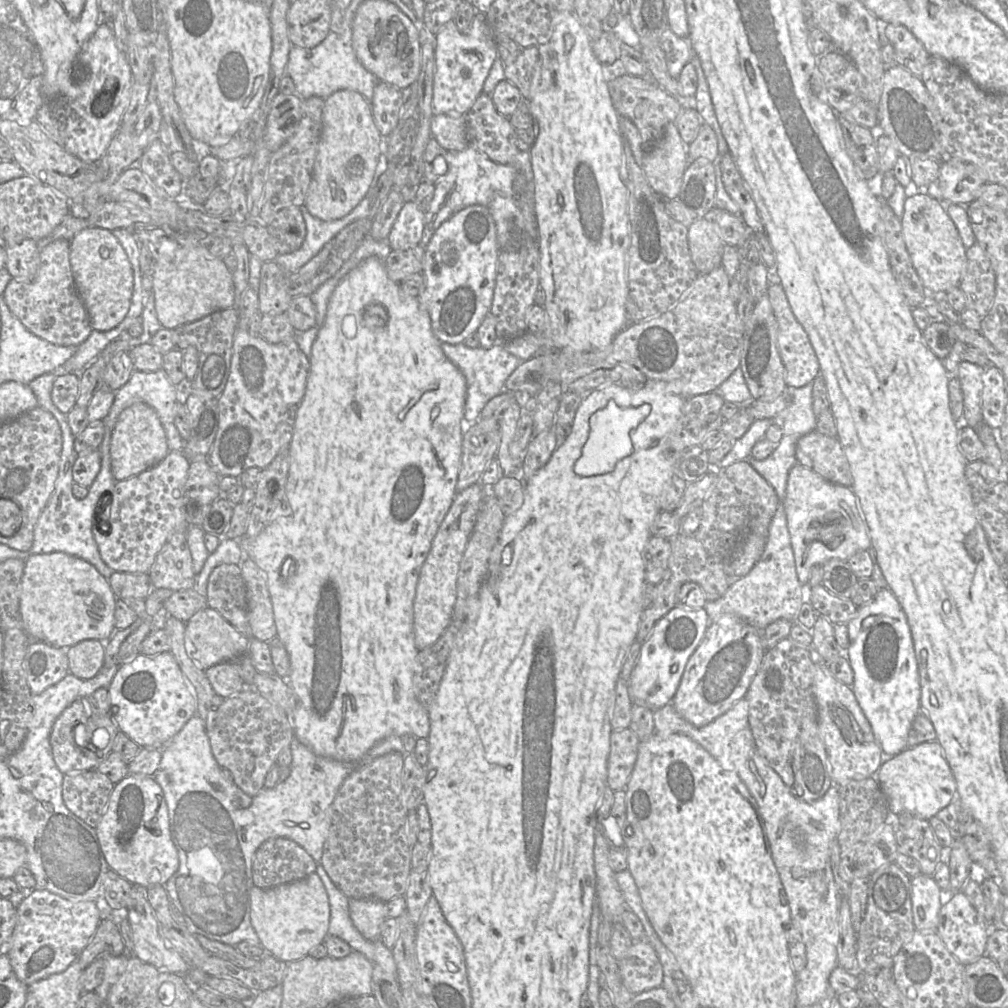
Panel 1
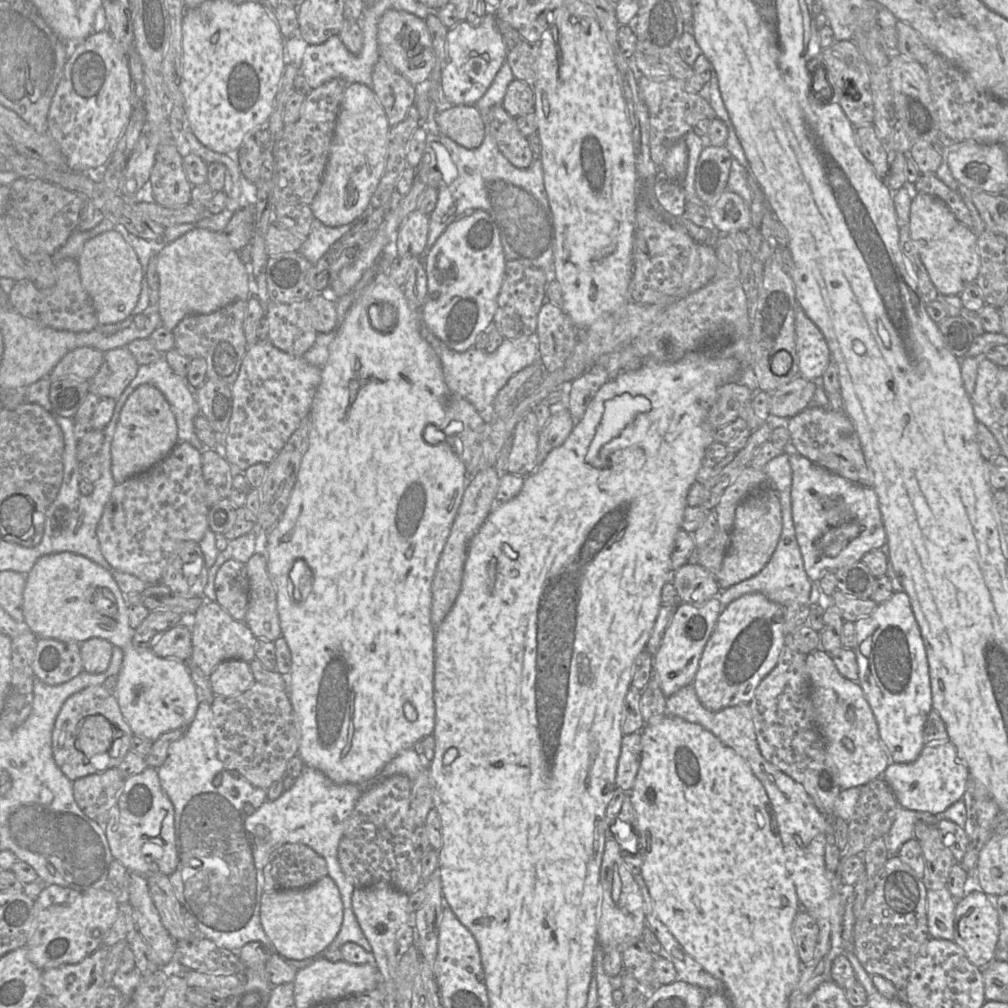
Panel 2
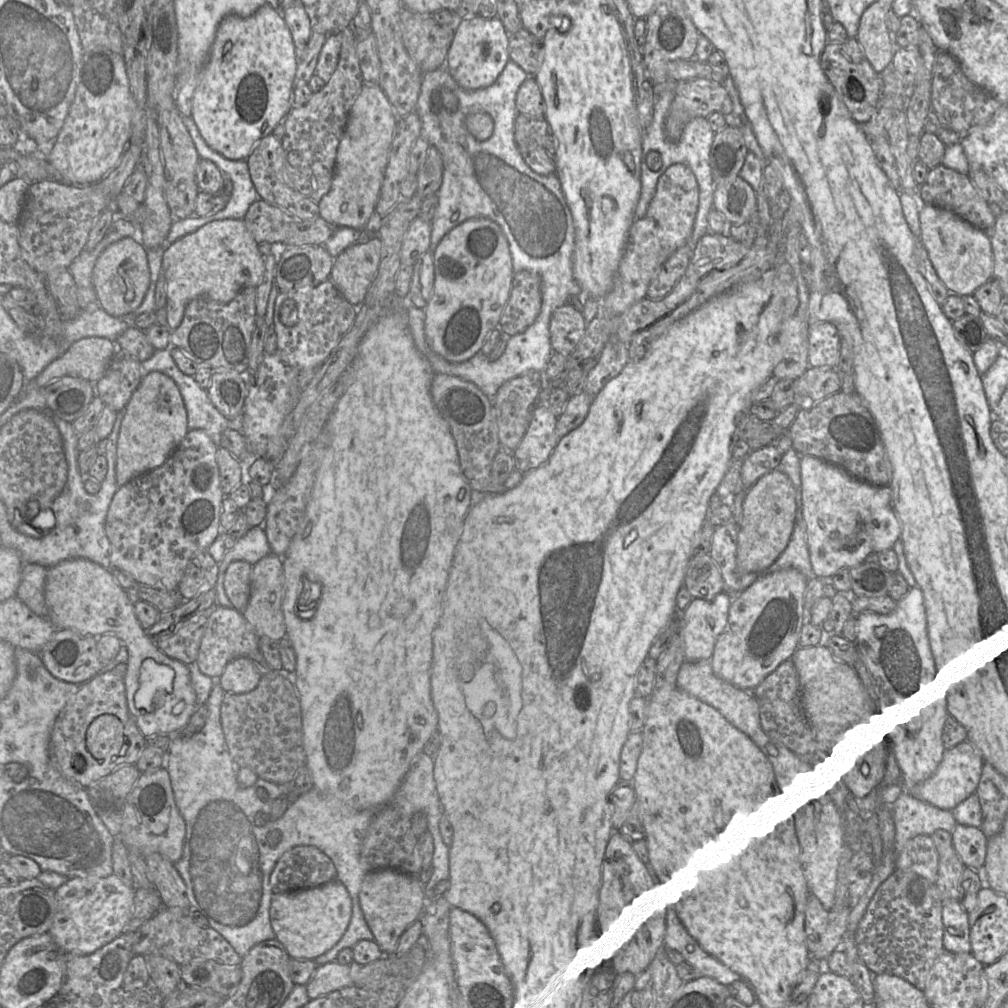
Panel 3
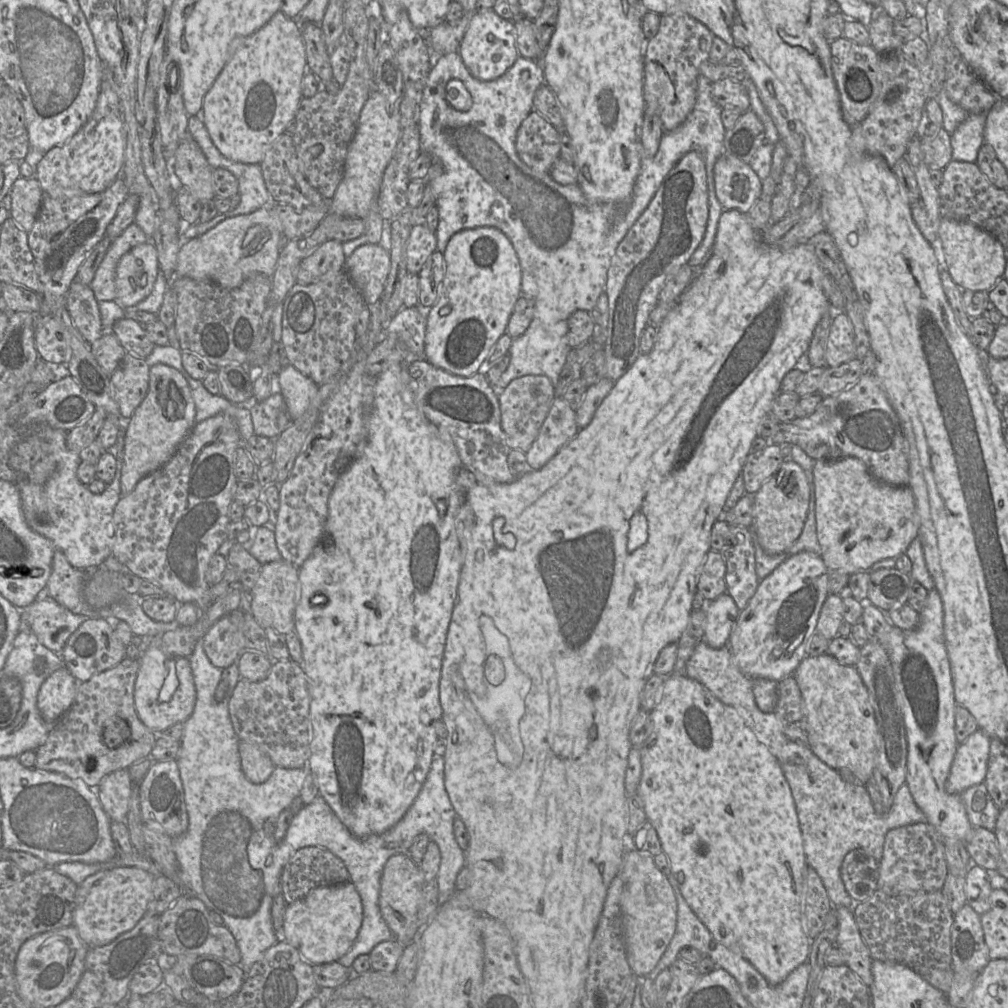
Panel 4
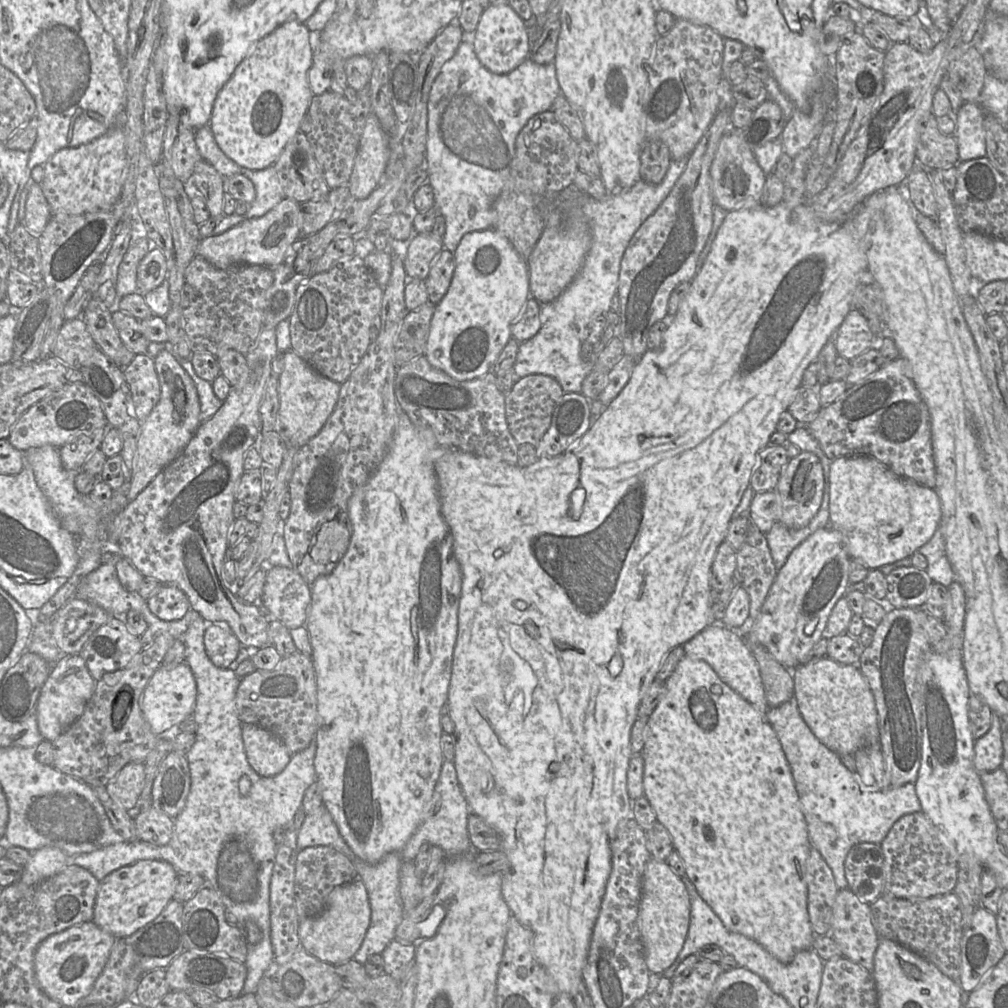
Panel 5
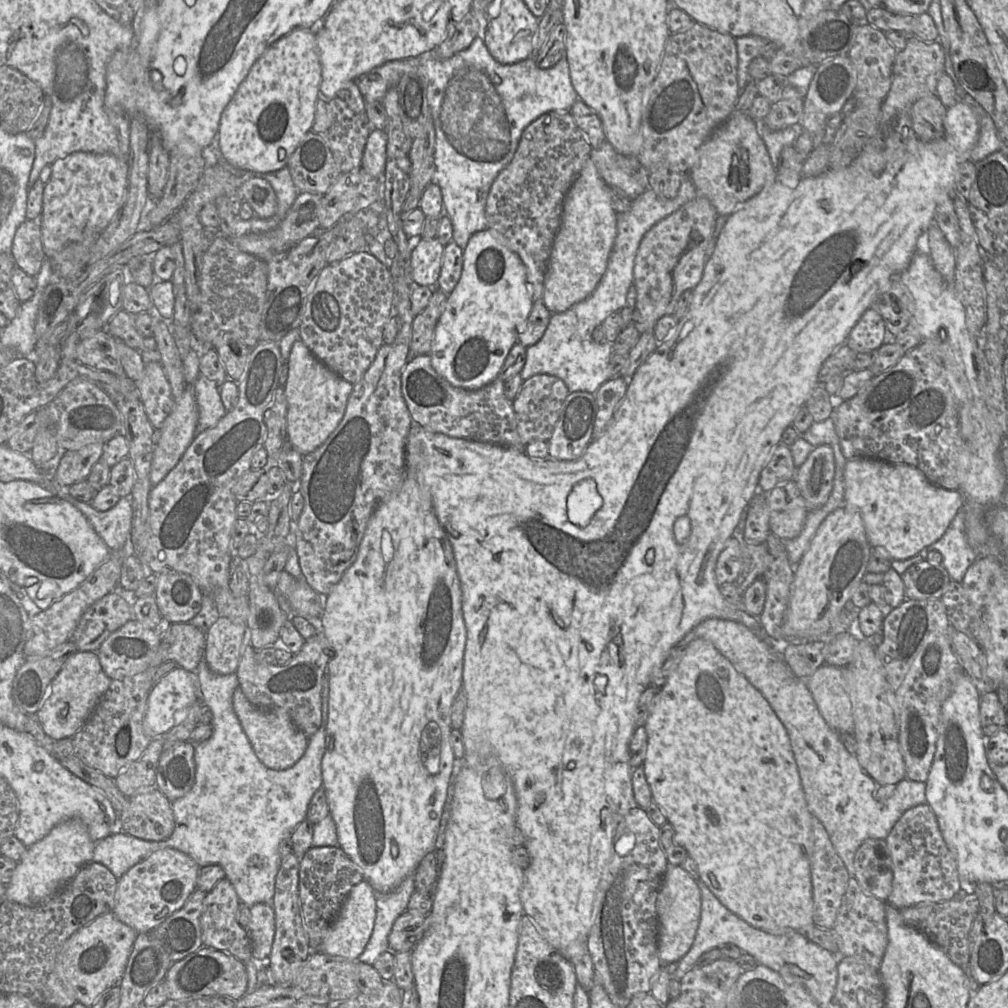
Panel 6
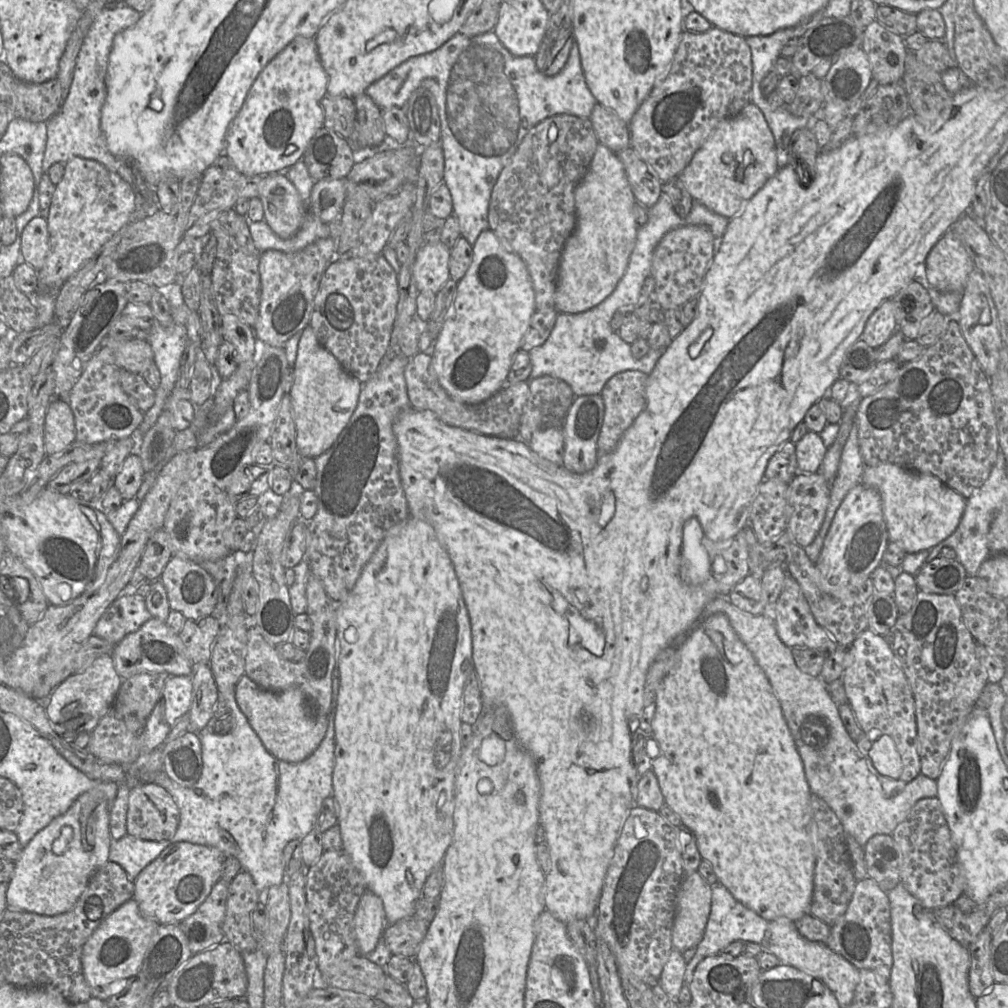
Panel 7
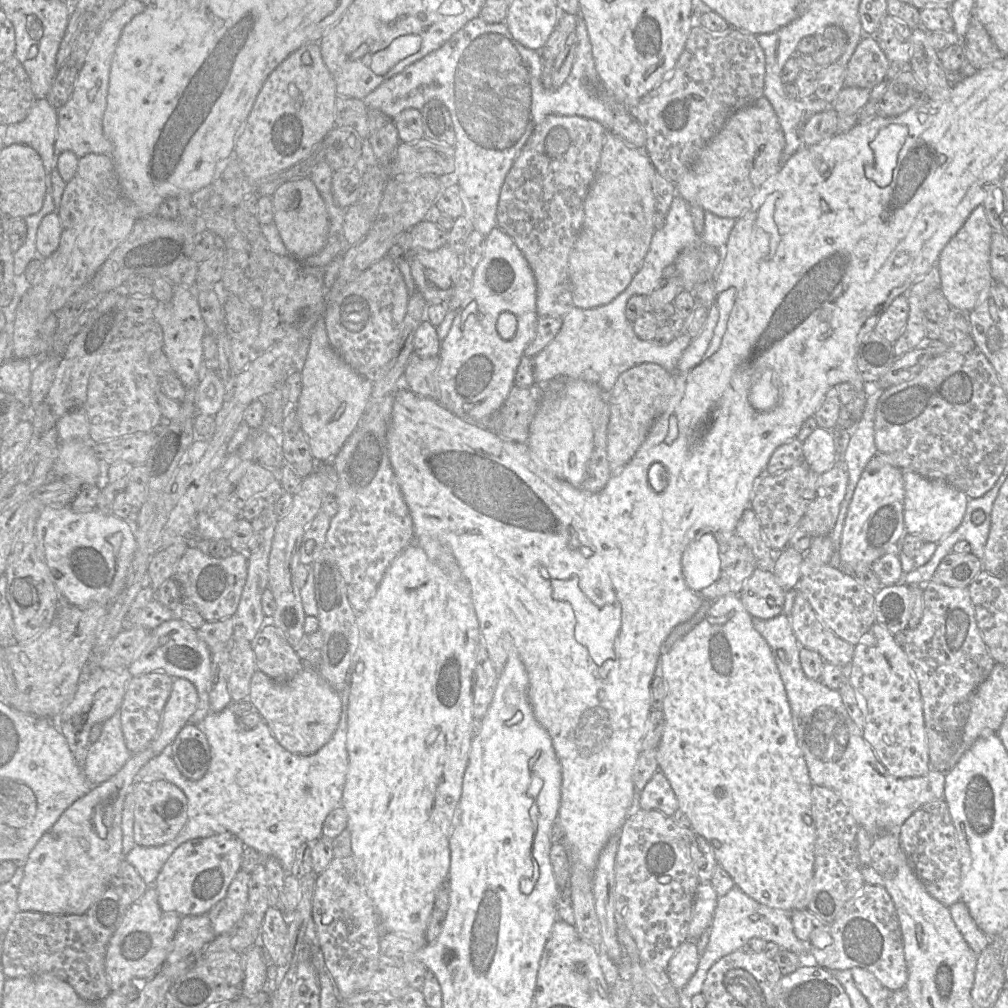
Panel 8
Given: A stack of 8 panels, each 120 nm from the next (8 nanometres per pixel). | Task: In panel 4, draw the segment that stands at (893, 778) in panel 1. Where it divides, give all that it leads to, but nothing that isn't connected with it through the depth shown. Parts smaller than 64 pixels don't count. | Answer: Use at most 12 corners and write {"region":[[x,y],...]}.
{"region":[[981,729],[958,744],[945,790],[984,782],[991,738]]}

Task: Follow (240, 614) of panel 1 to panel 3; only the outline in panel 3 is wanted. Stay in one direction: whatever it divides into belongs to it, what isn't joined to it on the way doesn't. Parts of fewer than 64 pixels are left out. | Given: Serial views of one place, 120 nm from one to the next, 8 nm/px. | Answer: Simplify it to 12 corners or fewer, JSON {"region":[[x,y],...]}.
{"region":[[233,561],[224,591],[242,613],[251,595],[252,565]]}

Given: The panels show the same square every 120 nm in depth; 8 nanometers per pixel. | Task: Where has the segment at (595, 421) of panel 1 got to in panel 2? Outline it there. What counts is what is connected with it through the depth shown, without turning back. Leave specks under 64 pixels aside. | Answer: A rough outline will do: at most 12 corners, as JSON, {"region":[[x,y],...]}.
{"region":[[624,393],[606,401],[600,427],[585,456],[596,468],[609,439],[630,425],[635,414],[650,411],[644,396]]}

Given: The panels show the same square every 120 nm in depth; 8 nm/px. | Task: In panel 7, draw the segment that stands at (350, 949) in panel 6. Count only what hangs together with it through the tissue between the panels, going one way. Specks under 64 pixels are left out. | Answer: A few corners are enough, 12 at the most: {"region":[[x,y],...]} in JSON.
{"region":[[369,889],[354,915],[360,955],[374,951],[388,925]]}

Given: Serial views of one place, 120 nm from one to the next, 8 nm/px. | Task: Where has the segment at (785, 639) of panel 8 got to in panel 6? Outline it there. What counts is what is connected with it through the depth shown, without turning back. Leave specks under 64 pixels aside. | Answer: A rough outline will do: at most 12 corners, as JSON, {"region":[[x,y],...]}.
{"region":[[738,622],[705,639],[785,727],[810,813],[851,877],[886,839],[924,782],[871,778],[820,714],[804,679]]}

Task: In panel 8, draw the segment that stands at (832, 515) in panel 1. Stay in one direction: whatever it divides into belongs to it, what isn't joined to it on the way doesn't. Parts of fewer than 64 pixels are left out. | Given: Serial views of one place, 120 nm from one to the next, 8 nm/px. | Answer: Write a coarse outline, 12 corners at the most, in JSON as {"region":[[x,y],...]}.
{"region":[[903,471],[907,534],[939,543],[964,519],[968,496]]}

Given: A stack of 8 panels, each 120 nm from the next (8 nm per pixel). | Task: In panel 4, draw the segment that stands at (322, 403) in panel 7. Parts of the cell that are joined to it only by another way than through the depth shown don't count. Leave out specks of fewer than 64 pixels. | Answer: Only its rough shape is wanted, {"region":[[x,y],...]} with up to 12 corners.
{"region":[[288,362],[278,383],[291,421],[301,417],[318,385]]}

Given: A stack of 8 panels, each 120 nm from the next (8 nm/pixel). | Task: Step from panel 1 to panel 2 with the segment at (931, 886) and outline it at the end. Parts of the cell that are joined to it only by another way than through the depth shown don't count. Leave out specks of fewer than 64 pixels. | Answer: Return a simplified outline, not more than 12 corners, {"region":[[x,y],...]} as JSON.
{"region":[[942,888],[927,892],[931,937],[952,941],[956,901]]}

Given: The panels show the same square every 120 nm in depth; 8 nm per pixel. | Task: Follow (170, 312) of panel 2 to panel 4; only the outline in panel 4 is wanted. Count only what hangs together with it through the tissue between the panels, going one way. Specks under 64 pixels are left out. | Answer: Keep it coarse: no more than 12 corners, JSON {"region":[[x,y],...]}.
{"region":[[268,208],[182,241],[176,277],[227,289],[272,277],[283,240]]}

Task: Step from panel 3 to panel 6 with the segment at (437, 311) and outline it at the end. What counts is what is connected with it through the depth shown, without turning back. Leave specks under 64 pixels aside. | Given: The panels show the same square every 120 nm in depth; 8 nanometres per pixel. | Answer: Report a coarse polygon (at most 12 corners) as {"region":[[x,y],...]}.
{"region":[[488,229],[434,331],[453,386],[497,379],[533,301],[525,266]]}

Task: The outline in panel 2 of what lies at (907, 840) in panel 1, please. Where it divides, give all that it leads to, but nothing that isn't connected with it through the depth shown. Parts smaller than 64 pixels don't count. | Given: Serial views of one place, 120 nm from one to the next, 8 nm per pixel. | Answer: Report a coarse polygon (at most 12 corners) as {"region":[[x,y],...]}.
{"region":[[923,821],[914,828],[925,861],[927,890],[946,887],[957,863],[939,830]]}

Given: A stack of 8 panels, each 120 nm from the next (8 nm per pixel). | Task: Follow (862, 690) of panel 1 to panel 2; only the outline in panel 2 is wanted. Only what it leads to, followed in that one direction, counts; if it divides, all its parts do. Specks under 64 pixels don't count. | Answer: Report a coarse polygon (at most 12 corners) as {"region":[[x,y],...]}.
{"region":[[895,591],[854,623],[857,682],[891,762],[933,709],[925,642]]}

